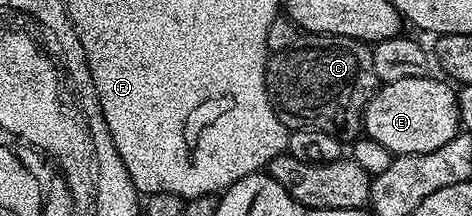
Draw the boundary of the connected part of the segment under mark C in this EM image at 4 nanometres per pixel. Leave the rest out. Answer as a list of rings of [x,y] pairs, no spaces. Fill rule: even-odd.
[[[308,35],[307,37],[298,38],[296,43],[286,49],[271,52],[268,60],[268,72],[266,73],[266,85],[268,86],[268,97],[272,101],[273,109],[276,110],[276,116],[280,118],[282,125],[288,127],[289,132],[314,129],[322,133],[330,133],[335,139],[341,141],[355,140],[361,134],[364,125],[364,110],[378,90],[378,80],[374,73],[374,61],[372,60],[369,44],[362,43],[358,39],[351,39],[345,35]]]

